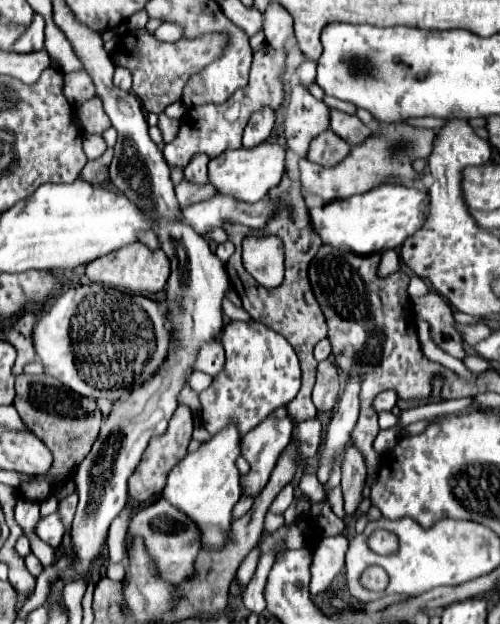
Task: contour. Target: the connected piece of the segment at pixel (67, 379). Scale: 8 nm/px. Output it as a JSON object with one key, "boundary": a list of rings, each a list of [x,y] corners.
{"boundary":[[[97,283],[81,285],[55,297],[49,303],[49,307],[41,313],[31,335],[35,353],[45,367],[45,373],[59,379],[63,385],[67,385],[69,389],[73,389],[83,397],[89,397],[89,393],[93,393],[93,385],[85,385],[85,381],[81,381],[81,373],[77,373],[77,365],[73,365],[73,341],[69,341],[69,329],[73,329],[73,313],[77,313],[77,305],[81,305],[81,297],[89,297],[89,293],[101,293],[101,285]]]}

